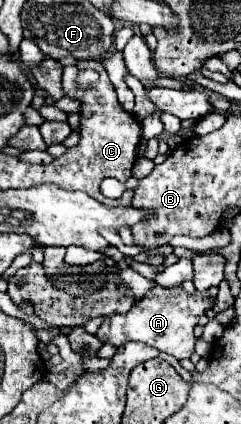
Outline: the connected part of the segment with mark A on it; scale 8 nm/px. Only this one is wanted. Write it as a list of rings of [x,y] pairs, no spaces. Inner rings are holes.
[[[151,287],[143,299],[139,299],[131,311],[127,313],[115,313],[109,315],[101,327],[97,329],[97,337],[101,343],[109,343],[109,345],[123,345],[127,341],[141,341],[147,343],[159,351],[165,351],[169,355],[173,355],[175,359],[189,359],[193,355],[195,349],[195,335],[193,329],[197,325],[197,317],[205,315],[207,309],[211,309],[215,305],[215,297],[209,295],[209,291],[193,291],[187,293],[183,291],[183,287]]]

